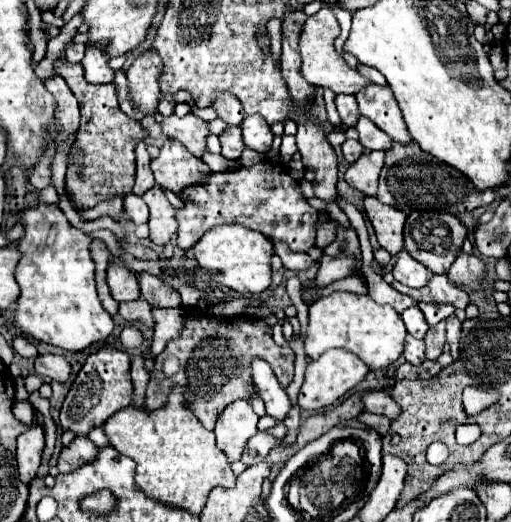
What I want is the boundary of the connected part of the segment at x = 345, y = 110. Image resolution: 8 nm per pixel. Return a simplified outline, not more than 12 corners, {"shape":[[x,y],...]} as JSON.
{"shape":[[355,96],[335,98],[343,124],[355,128],[359,120]]}

